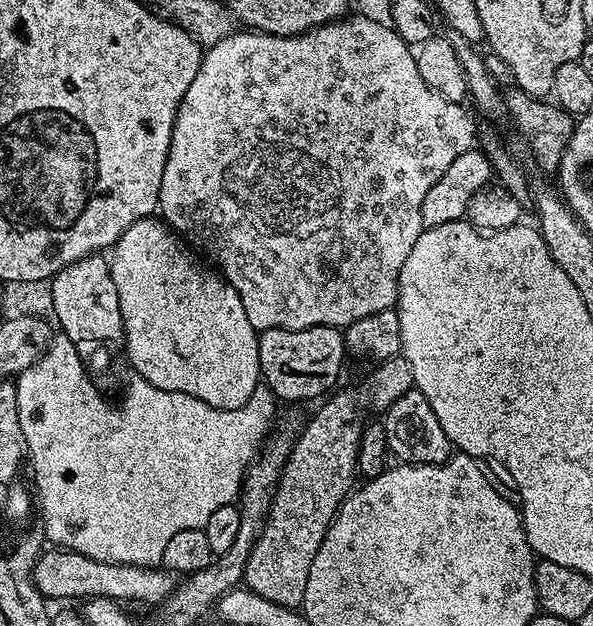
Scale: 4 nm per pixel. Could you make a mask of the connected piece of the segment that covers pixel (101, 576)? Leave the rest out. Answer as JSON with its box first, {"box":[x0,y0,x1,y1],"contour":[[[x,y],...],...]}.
{"box":[32,547,178,606],"contour":[[[48,547],[36,558],[32,568],[32,584],[46,599],[52,597],[108,597],[112,601],[145,601],[148,605],[163,606],[178,584],[177,574],[170,569],[151,565],[123,565],[90,559],[90,555],[76,553],[63,547]]]}

